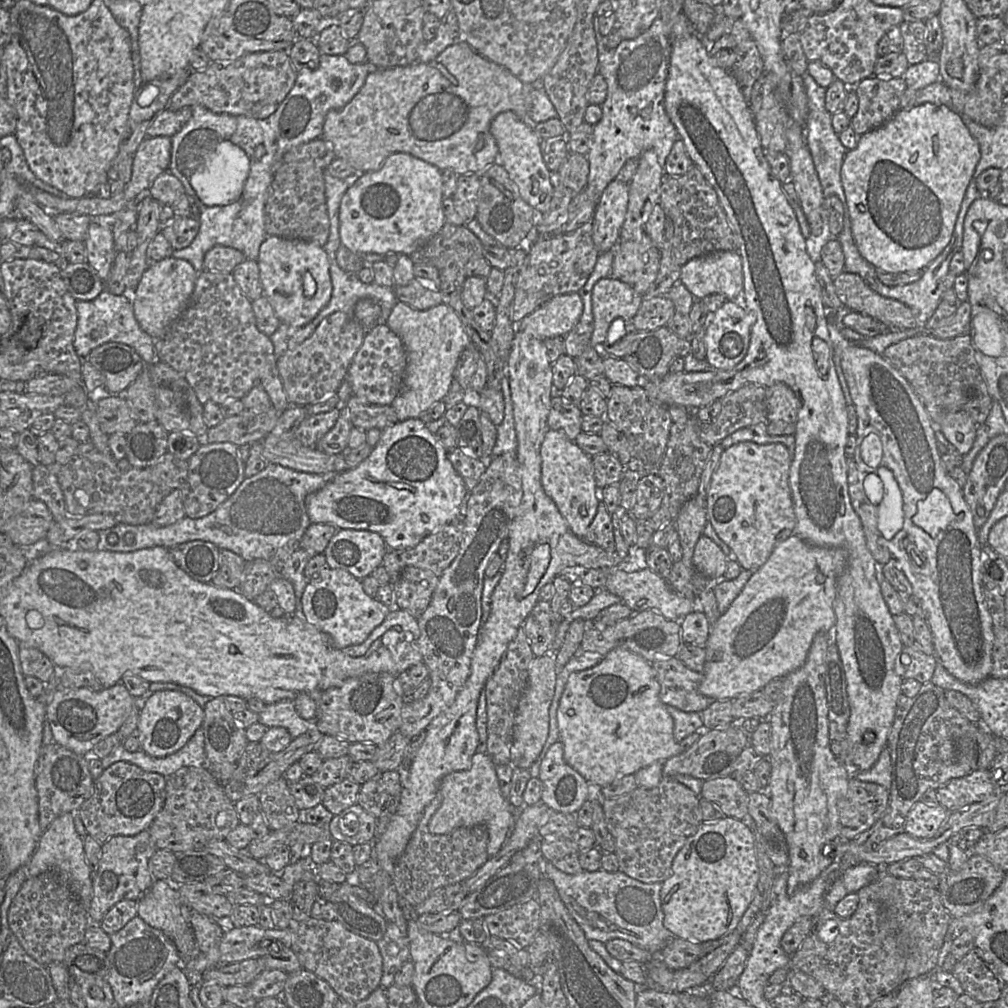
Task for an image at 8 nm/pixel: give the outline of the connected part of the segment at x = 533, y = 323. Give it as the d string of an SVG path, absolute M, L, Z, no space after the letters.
M579 292L557 295L516 323L516 330L543 340L566 336L579 322L582 312Z

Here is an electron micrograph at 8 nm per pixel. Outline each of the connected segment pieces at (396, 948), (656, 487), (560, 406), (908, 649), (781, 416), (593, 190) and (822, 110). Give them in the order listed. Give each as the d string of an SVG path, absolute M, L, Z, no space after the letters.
M387 921L383 937L376 943L382 955L380 986L387 989L394 984L394 976L398 970L410 960L409 942L393 922Z
M658 473L642 476L637 485L636 503L631 509L635 520L649 519L661 507L665 482Z
M560 394L553 395L547 419L549 429L564 432L569 440L574 441L582 431L583 414L578 406Z
M917 645L903 647L901 661L904 680L914 679L921 684L931 681L937 664L934 655L924 653Z
M778 382L766 387L766 403L769 423L776 421L797 422L801 400L787 384Z
M681 12L672 21L664 22L657 17L652 25L638 37L623 40L616 48L609 49L603 43L603 35L599 30L597 15L594 18L594 31L598 48L598 70L607 83L607 96L602 108L602 118L593 126L591 147L587 154L589 160L589 176L586 191L591 198L599 200L608 184L617 178L624 164L632 158L638 158L648 149L653 149L659 164L664 167L666 159L677 139L677 130L665 111L664 92L668 76L668 67L675 38L696 33L687 17Z
M807 71L802 75L802 78L808 98L806 142L812 155L815 169L818 173L823 195L825 198L830 195L837 196L840 199L843 208L845 208L844 200L846 200L846 197L841 182L841 168L848 150L840 142L838 134L834 131L831 123L832 115L825 107L825 95L827 89L818 85Z

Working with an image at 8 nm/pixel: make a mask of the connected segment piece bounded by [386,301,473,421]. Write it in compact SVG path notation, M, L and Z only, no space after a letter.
M398 301L386 324L400 337L407 361L402 387L391 406L399 421L418 418L432 404L443 400L447 395L454 379L458 358L461 352L473 343L455 310L444 302L427 310L417 310Z

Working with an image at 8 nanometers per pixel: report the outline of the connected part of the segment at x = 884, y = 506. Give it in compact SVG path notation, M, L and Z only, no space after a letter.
M880 467L877 476L881 479L884 490L883 499L877 506L877 527L882 536L890 541L903 527L903 497L892 471Z

